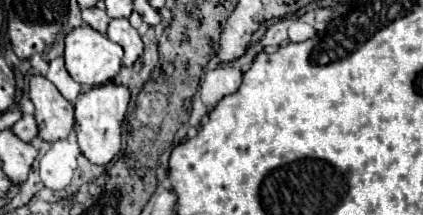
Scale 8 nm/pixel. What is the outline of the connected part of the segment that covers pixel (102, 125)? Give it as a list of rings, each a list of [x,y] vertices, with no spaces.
[[[106,83],[106,85],[96,85],[80,93],[78,103],[76,103],[76,137],[82,155],[94,163],[94,165],[106,165],[112,161],[112,157],[120,151],[120,135],[122,135],[122,121],[128,111],[128,101],[130,101],[130,91],[122,85]]]

